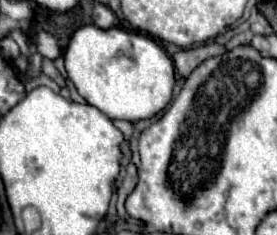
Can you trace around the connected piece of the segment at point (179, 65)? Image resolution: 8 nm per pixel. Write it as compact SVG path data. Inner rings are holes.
M206 43L206 45L202 45L202 47L182 49L182 51L178 51L176 55L172 55L178 73L180 73L182 77L188 77L194 67L198 67L204 59L210 57L210 53L212 53L212 55L222 55L222 53L226 53L226 49L224 49L222 45L216 45L216 43L214 43L214 47L210 47L210 43Z

